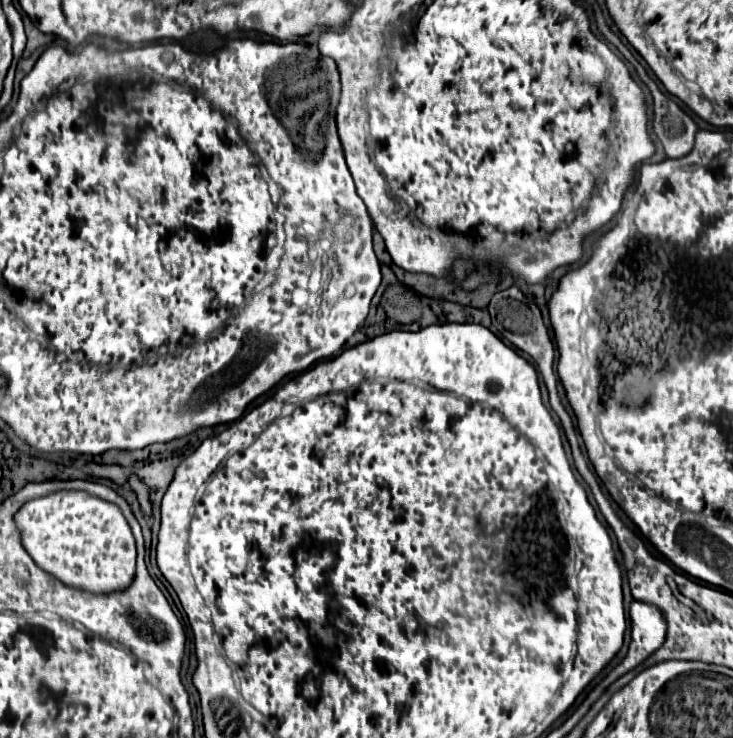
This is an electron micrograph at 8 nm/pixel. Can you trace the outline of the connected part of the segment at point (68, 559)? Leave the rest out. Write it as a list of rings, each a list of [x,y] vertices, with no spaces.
[[[59,490],[27,500],[15,514],[21,544],[35,564],[63,582],[91,594],[121,592],[135,578],[135,538],[121,512],[109,500],[85,490]]]

